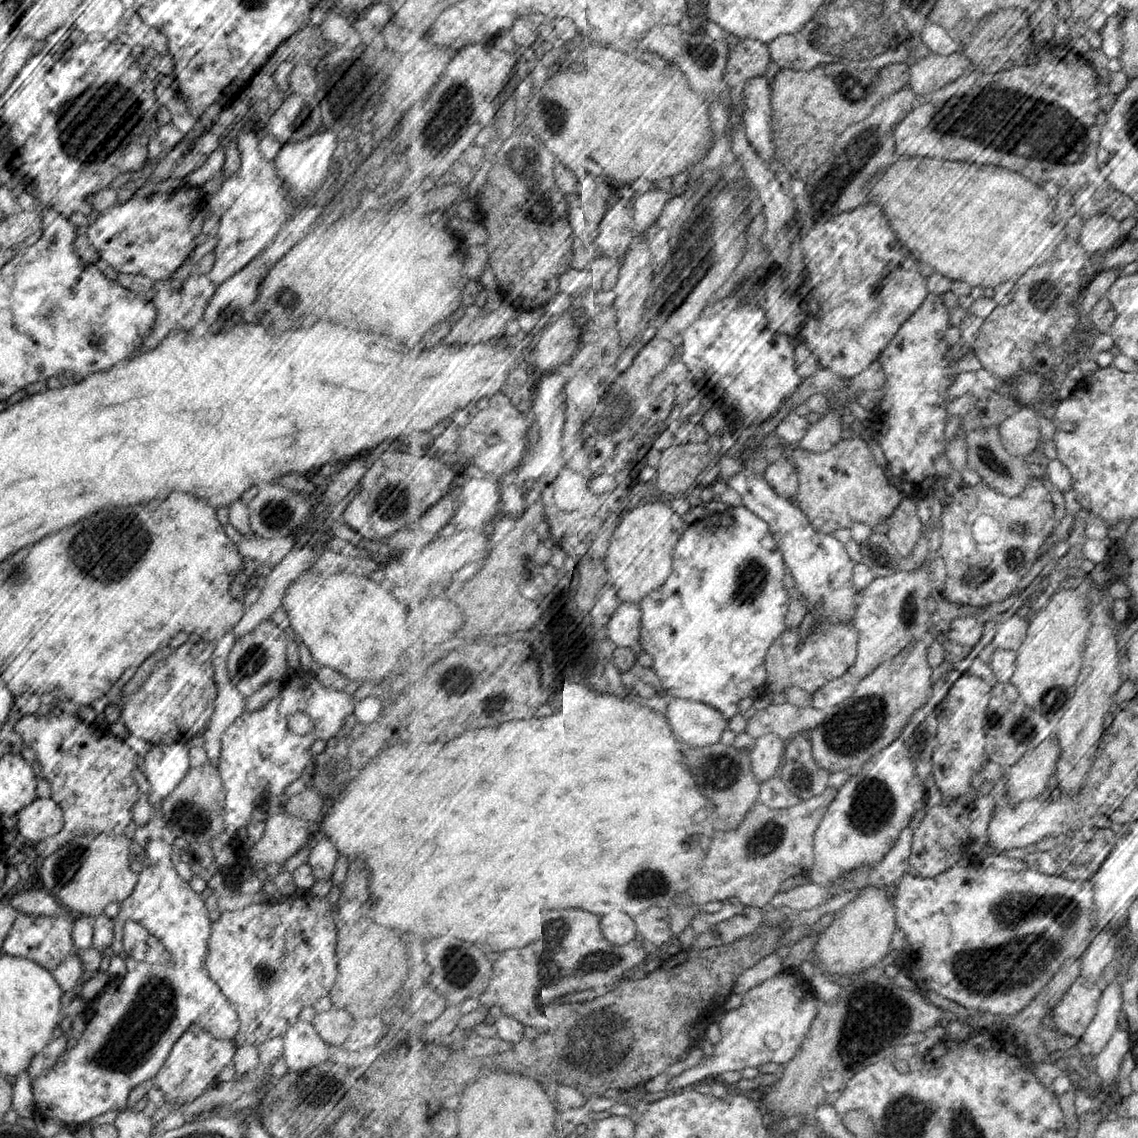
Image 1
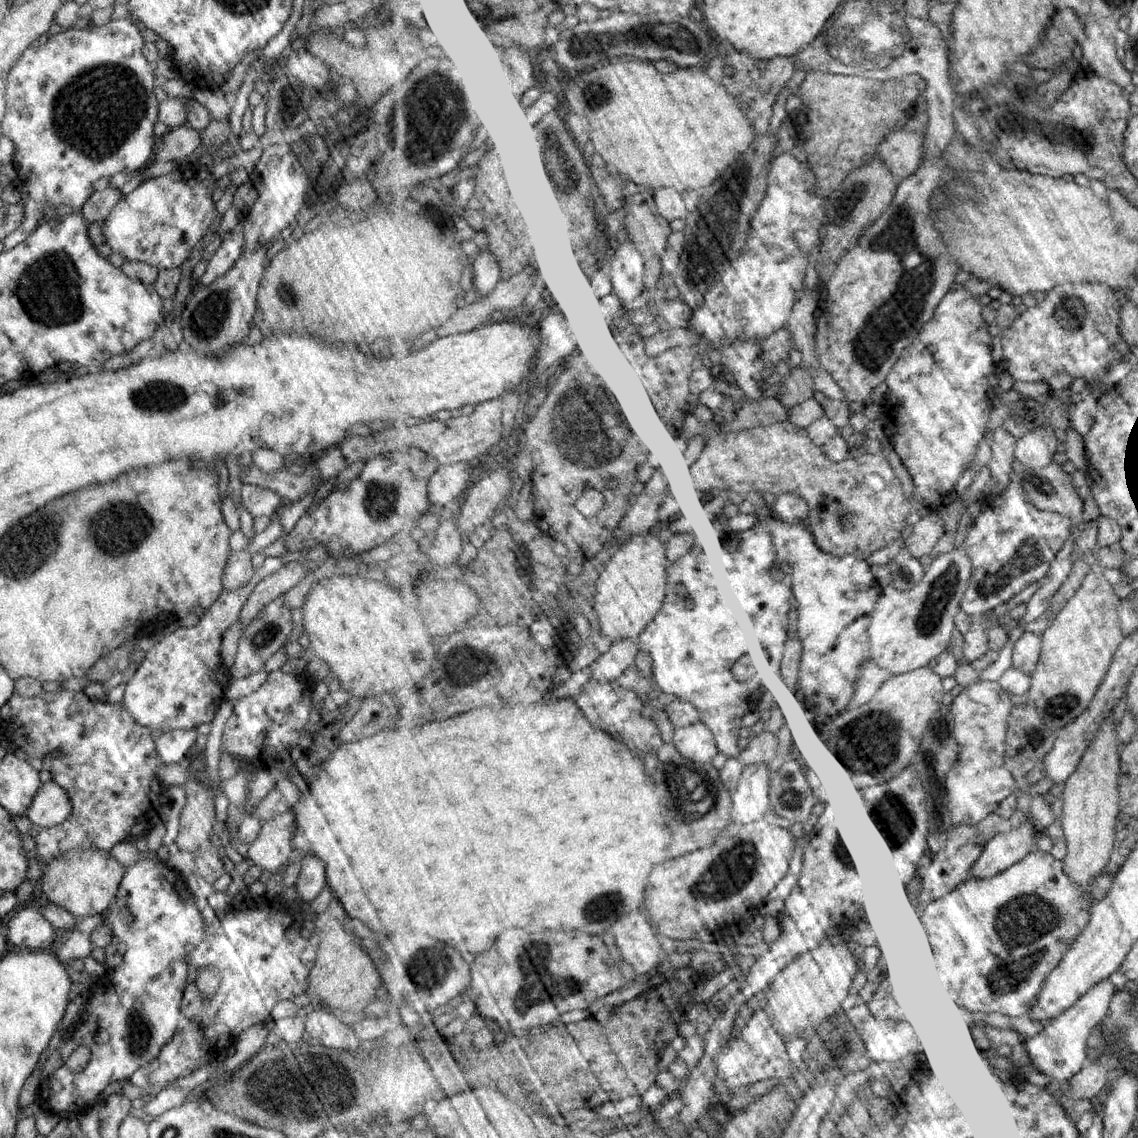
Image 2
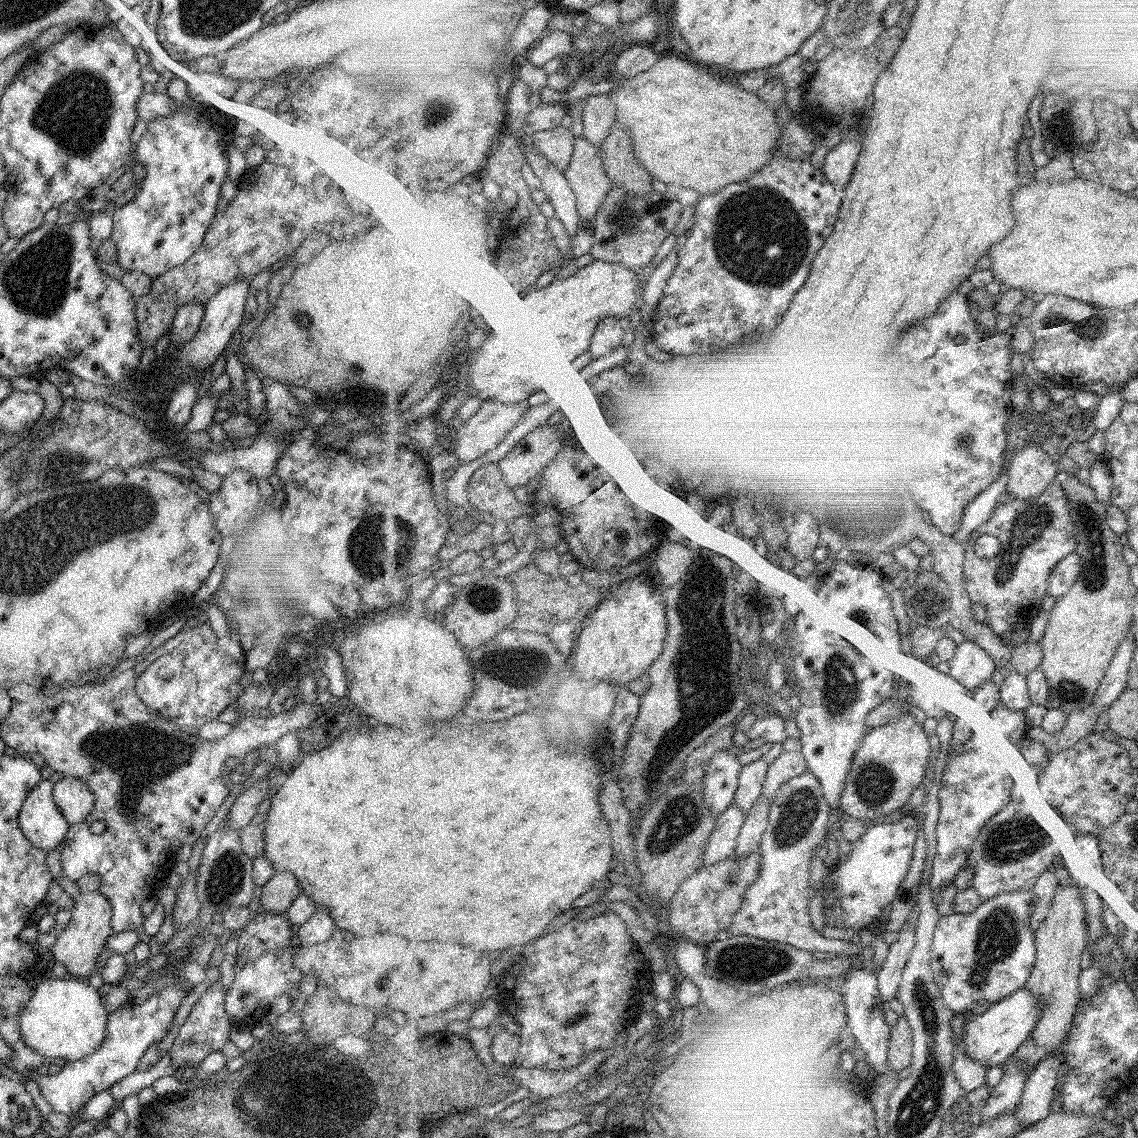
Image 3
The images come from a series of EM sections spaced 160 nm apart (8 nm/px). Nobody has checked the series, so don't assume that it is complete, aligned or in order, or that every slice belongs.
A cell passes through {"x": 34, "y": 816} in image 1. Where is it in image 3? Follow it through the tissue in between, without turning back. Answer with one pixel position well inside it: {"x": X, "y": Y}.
{"x": 71, "y": 796}

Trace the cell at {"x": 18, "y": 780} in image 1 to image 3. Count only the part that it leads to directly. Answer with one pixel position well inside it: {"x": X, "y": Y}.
{"x": 41, "y": 822}

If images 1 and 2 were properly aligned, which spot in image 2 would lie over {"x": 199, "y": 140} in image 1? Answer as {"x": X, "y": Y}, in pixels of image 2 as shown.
{"x": 195, "y": 129}

